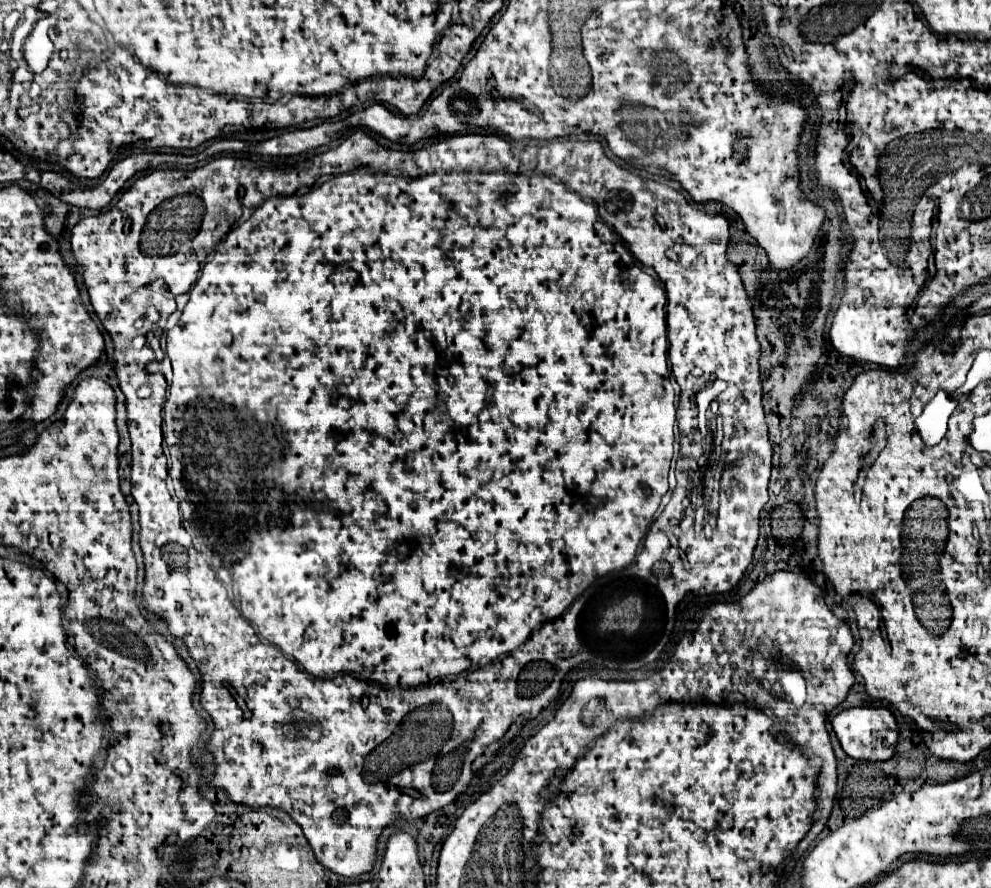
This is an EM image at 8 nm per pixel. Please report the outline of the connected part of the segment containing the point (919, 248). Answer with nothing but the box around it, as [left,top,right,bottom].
[911,240,932,281]

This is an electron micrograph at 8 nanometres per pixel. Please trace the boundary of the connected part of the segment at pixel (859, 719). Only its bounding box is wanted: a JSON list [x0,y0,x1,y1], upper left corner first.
[831,707,899,761]

